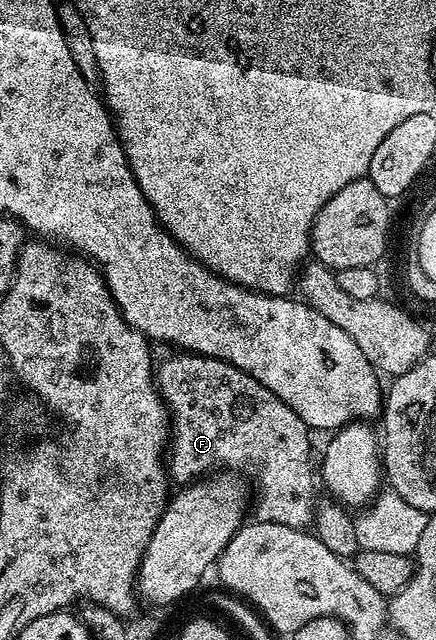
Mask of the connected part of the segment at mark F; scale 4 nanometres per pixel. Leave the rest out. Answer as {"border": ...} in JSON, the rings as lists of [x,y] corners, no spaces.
{"border":[[[176,352],[173,358],[166,359],[161,366],[159,363],[155,375],[156,389],[164,397],[164,403],[168,405],[170,415],[170,445],[166,450],[166,469],[173,483],[188,484],[193,480],[199,479],[201,476],[211,475],[221,468],[228,472],[241,472],[246,476],[249,476],[248,474],[256,474],[256,486],[254,482],[254,514],[256,510],[255,517],[259,521],[286,524],[290,528],[298,528],[299,530],[308,530],[313,525],[318,505],[317,499],[315,500],[316,486],[318,490],[318,478],[314,473],[314,462],[313,466],[311,462],[312,442],[308,439],[310,427],[302,421],[298,416],[298,412],[294,412],[294,408],[290,408],[278,396],[274,396],[274,392],[270,392],[270,388],[266,388],[258,380],[254,380],[254,376],[242,372],[237,366],[233,366],[231,362],[224,362],[220,358],[205,358],[202,354]]]}

